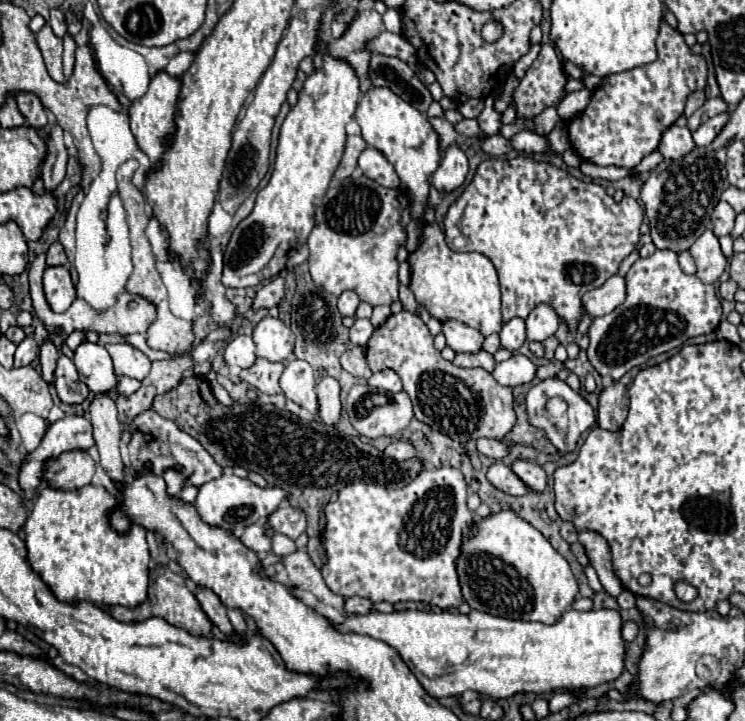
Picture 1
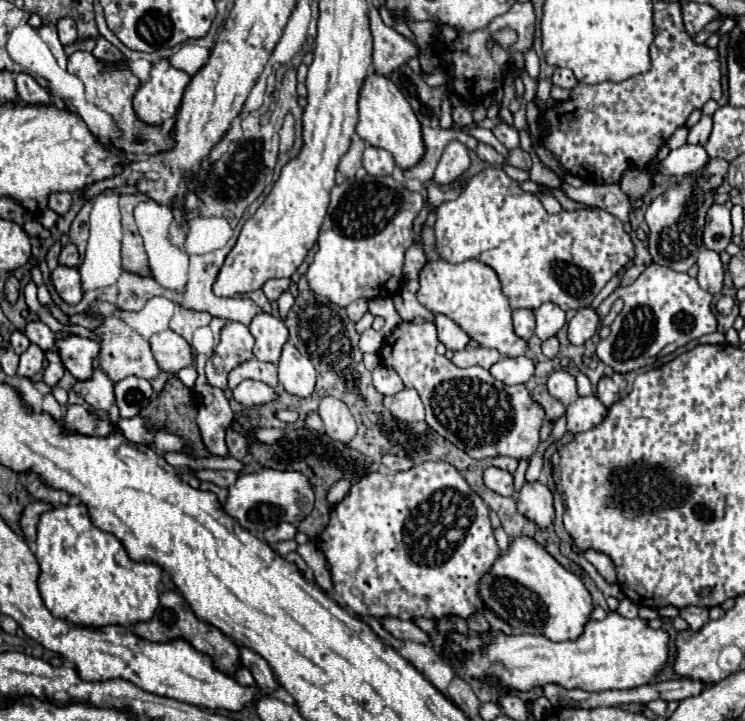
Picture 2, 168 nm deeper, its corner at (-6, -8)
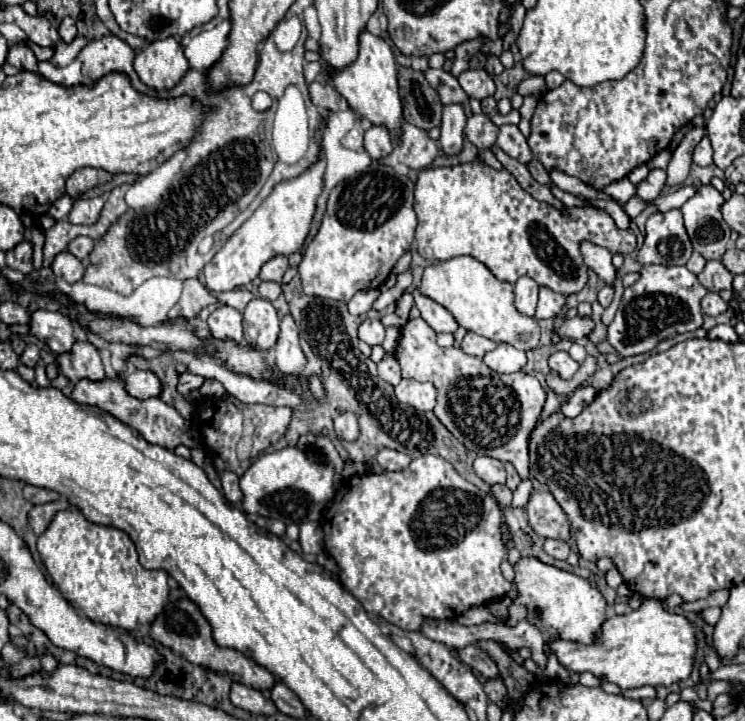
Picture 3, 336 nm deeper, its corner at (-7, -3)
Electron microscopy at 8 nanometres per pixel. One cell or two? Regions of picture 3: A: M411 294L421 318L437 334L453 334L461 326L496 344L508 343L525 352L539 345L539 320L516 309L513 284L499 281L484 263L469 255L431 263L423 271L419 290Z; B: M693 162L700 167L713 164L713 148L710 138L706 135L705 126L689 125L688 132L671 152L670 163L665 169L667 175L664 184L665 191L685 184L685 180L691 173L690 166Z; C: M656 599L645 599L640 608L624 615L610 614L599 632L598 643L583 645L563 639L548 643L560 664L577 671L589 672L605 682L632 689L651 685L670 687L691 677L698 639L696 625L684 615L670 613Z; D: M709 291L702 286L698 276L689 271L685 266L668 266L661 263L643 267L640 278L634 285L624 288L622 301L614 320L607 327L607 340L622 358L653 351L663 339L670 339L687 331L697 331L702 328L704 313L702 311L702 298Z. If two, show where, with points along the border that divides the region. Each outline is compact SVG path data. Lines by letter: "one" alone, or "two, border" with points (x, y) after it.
A: two, border (419, 289), (423, 294), (441, 304), (459, 325)
B: two, border (705, 134), (693, 149), (693, 161)
C: one
D: one

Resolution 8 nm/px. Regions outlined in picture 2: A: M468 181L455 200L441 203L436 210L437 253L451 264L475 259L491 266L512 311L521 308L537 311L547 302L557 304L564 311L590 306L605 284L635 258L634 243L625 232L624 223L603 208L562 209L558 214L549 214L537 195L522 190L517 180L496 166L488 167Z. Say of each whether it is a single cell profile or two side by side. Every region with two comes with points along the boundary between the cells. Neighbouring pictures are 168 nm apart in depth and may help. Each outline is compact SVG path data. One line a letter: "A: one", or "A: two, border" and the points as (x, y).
A: one

